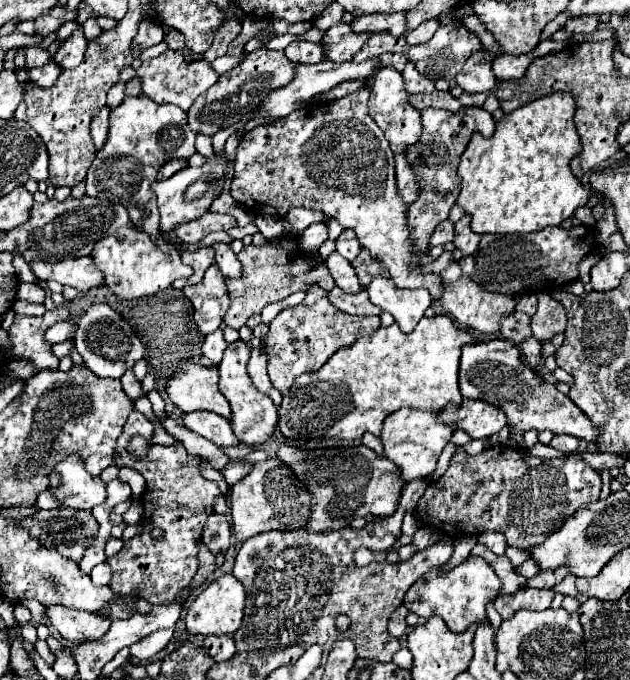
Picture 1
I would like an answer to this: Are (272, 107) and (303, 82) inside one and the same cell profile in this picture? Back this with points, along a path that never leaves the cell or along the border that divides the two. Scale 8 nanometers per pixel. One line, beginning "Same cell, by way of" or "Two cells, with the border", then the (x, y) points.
Same cell, by way of (287, 92)

